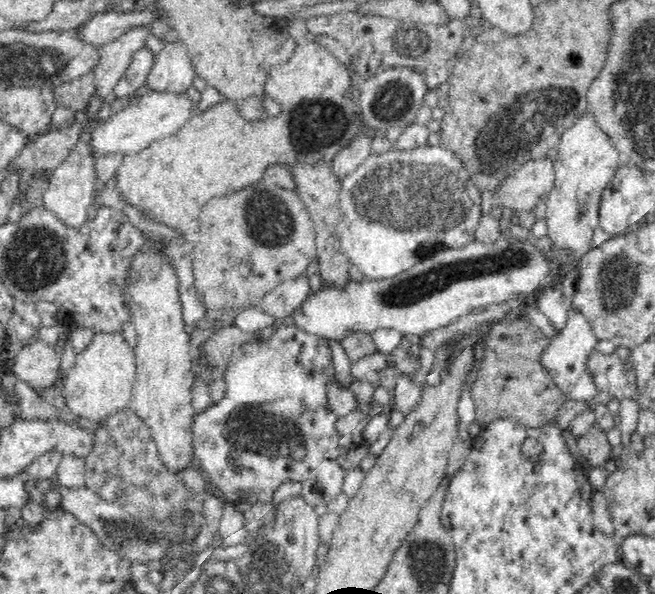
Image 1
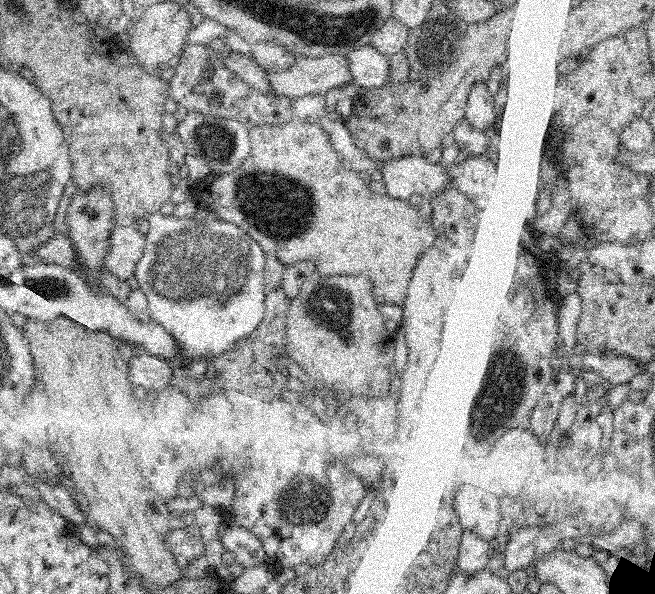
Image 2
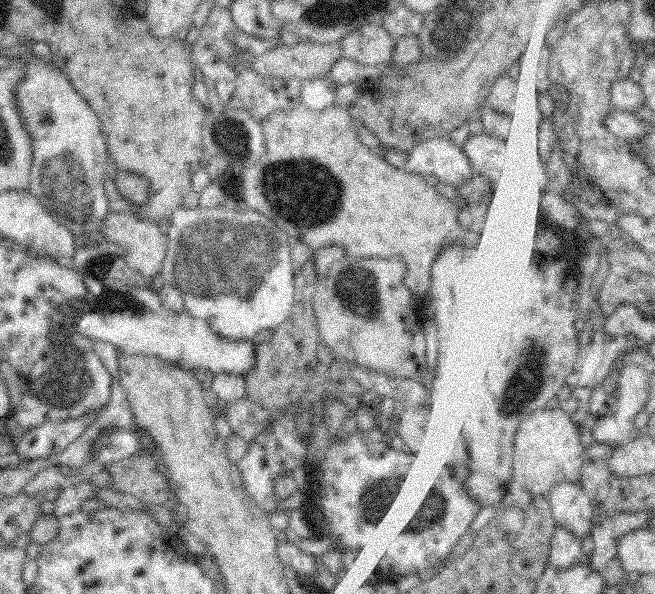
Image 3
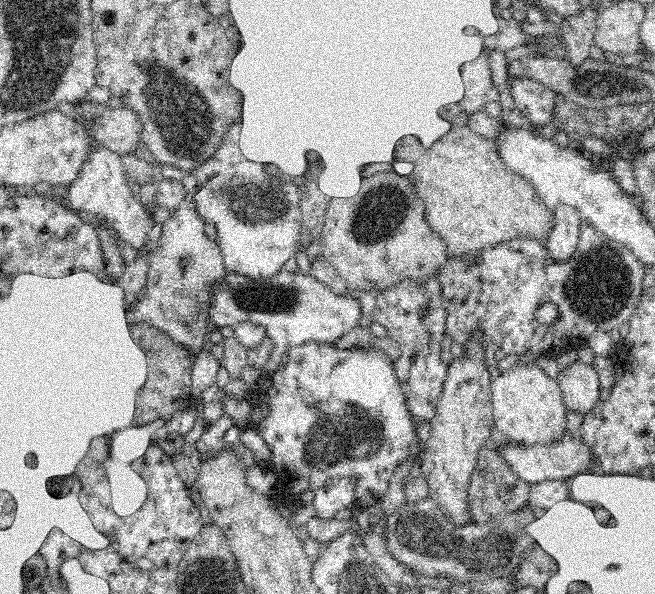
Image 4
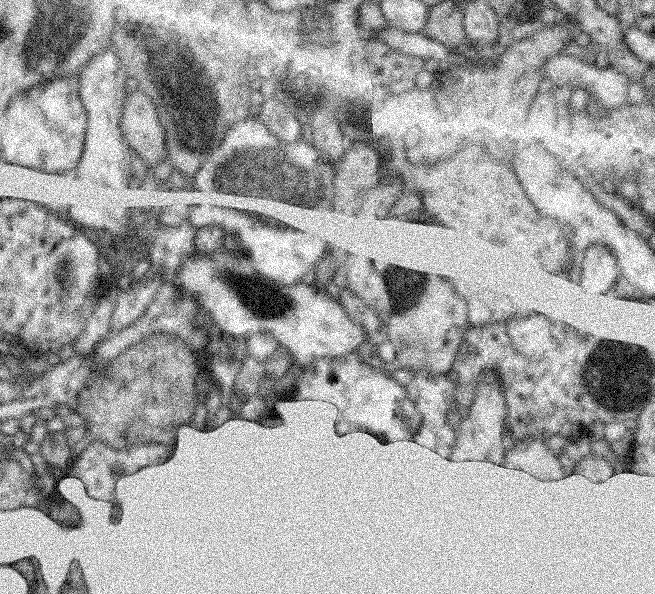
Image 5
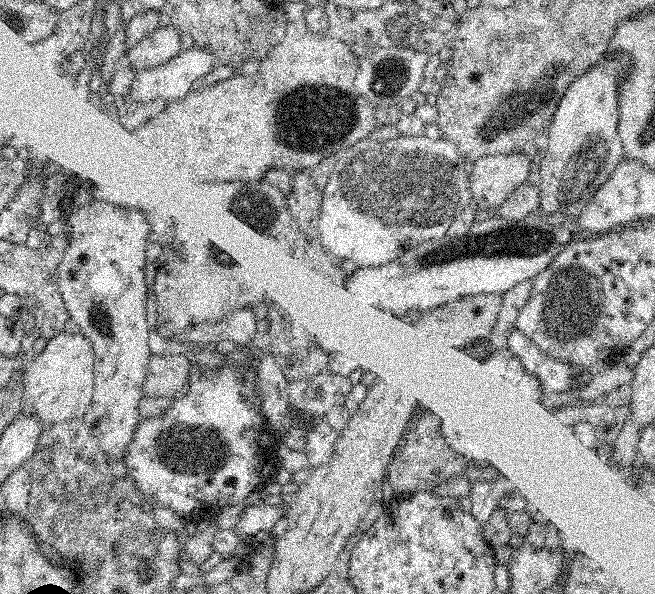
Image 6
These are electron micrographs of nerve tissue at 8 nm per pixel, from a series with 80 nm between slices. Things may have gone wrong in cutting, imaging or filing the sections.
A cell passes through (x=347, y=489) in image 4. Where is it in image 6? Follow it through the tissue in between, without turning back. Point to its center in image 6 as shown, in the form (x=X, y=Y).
(x=261, y=518)

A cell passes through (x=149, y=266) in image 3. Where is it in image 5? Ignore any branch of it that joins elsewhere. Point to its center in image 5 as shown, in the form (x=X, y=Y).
(x=142, y=127)

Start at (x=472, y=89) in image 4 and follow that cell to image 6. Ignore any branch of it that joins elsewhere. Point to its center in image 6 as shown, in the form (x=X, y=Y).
(x=157, y=48)

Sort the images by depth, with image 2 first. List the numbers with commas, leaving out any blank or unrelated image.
2, 3, 6, 1, 5, 4

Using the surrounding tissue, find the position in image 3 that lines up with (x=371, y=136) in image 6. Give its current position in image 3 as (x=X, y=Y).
(x=255, y=206)

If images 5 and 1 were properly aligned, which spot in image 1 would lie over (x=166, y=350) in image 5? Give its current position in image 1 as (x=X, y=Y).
(x=505, y=330)

